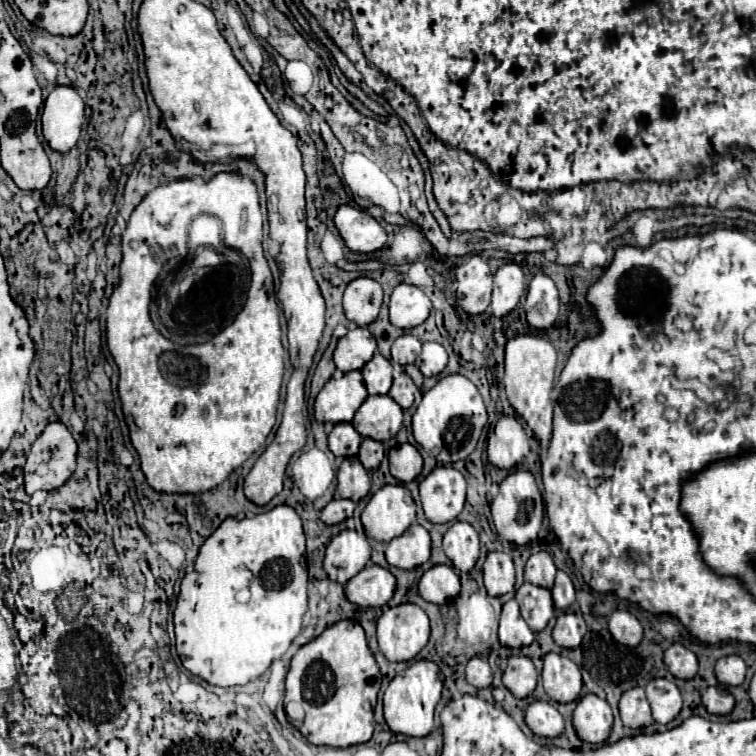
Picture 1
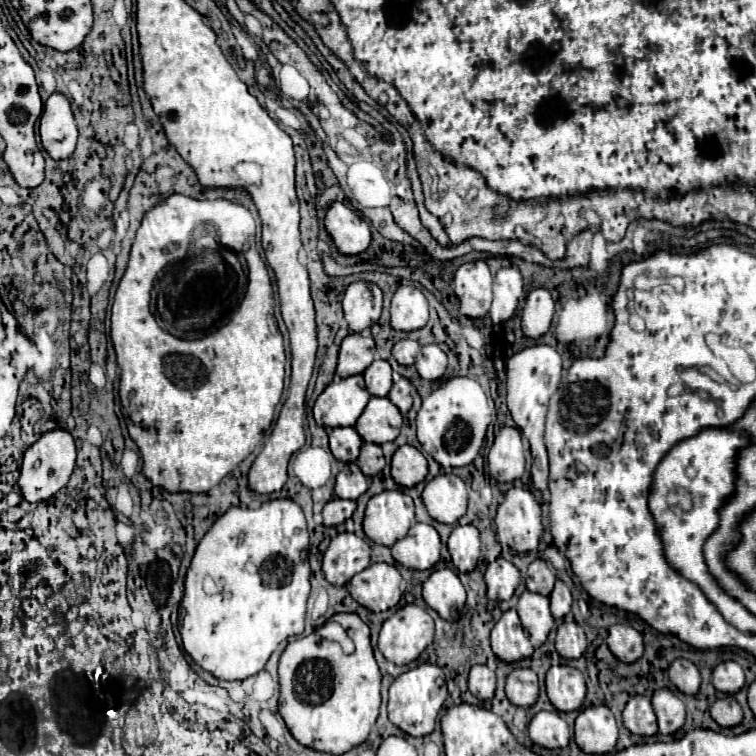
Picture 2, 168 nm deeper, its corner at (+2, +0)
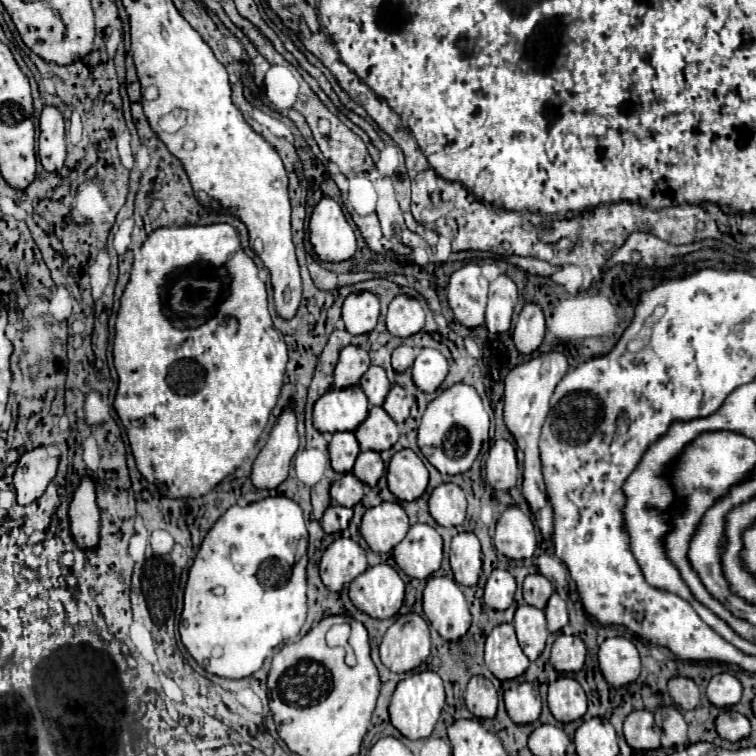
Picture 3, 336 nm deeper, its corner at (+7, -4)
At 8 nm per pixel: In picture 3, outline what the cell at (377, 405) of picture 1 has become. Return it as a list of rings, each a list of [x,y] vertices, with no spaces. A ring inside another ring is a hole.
[[[370,407],[368,417],[354,431],[362,451],[384,451],[398,441],[398,427],[382,407]]]

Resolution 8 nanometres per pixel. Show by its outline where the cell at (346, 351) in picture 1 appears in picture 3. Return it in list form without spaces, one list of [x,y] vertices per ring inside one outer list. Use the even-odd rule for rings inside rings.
[[[358,345],[344,347],[340,351],[340,359],[334,369],[334,385],[340,389],[348,385],[356,385],[368,367],[370,367],[368,351],[364,351]]]

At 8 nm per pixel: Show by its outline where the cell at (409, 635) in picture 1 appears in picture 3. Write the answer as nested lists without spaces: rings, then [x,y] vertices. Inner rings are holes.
[[[416,615],[398,617],[380,643],[380,659],[394,673],[416,669],[430,655],[428,623]]]

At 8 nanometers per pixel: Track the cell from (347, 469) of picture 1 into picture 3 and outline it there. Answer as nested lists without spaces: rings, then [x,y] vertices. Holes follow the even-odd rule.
[[[344,473],[340,479],[336,479],[332,483],[330,495],[338,505],[354,507],[362,499],[362,489],[364,489],[364,485],[360,481],[356,481],[356,477],[352,473]]]

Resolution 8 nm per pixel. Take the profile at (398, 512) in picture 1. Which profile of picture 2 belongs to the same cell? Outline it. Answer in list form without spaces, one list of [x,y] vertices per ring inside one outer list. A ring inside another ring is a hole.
[[[383,491],[369,499],[363,531],[373,543],[391,547],[395,541],[407,535],[413,523],[413,499],[403,491]]]

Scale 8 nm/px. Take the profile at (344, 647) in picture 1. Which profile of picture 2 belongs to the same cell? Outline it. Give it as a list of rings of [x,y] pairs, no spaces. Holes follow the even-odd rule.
[[[335,613],[331,617],[331,621],[337,621],[347,629],[349,637],[355,643],[355,653],[345,655],[341,651],[339,643],[327,641],[327,639],[319,637],[317,633],[289,641],[285,651],[281,653],[281,659],[279,659],[279,685],[281,685],[279,715],[283,717],[291,735],[301,745],[315,749],[315,751],[329,753],[329,755],[343,755],[367,739],[367,735],[379,715],[381,673],[379,673],[377,661],[373,657],[369,627],[359,619],[359,615],[357,613]]]

